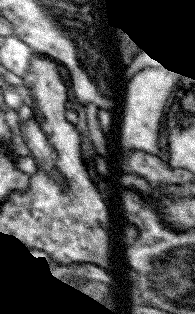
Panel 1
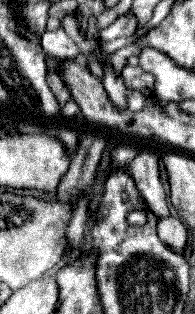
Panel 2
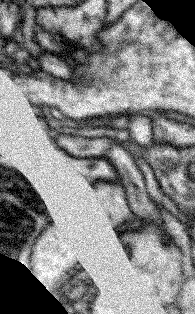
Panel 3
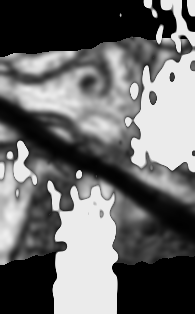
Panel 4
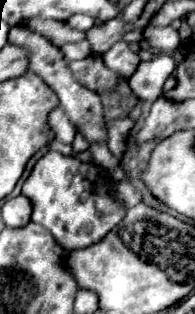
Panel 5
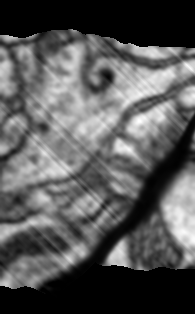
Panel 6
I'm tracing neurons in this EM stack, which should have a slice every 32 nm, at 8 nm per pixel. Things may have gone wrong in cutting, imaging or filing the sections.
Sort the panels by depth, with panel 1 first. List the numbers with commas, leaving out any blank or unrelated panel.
1, 3, 2, 6, 4, 5

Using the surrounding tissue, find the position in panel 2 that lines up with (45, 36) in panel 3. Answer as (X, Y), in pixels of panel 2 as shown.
(134, 70)

